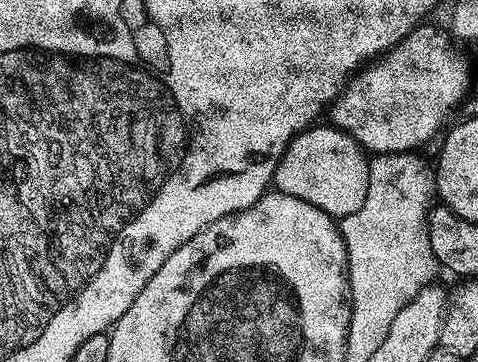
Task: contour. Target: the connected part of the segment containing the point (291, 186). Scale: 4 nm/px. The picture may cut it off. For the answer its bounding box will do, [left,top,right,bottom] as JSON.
[273,124,370,219]

